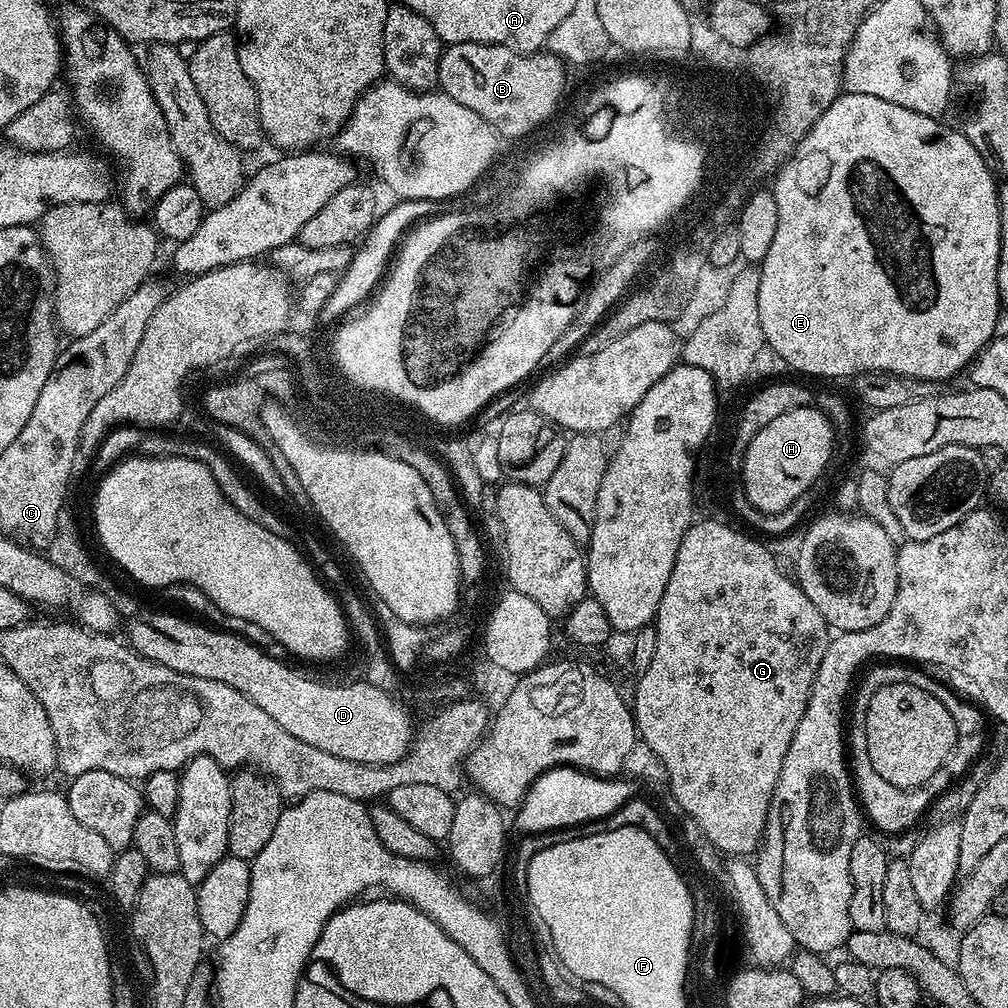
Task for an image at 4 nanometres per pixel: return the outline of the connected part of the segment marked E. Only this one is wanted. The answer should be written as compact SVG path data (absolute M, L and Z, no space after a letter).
M844 92L837 96L836 100L814 122L814 126L800 139L800 145L792 151L784 167L776 173L774 183L771 185L771 192L776 199L778 206L778 230L774 230L774 242L770 242L770 250L766 250L766 258L759 261L760 285L758 286L758 313L761 318L762 333L765 334L767 347L776 351L790 367L796 372L805 372L808 376L848 376L855 378L862 372L889 372L905 376L911 380L948 380L951 376L956 376L965 371L975 360L979 352L983 352L984 347L997 335L996 323L1000 320L1000 307L1002 301L998 294L998 262L1000 261L1000 203L996 193L998 183L991 170L982 162L978 150L964 137L963 131L947 128L937 117L918 114L914 110L906 110L906 106L894 106L894 102L886 102L886 98L874 98L874 94L854 94Z

